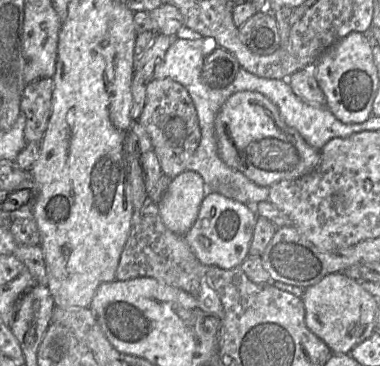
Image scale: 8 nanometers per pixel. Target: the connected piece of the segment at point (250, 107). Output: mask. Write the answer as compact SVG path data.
M254 91L232 94L215 119L218 154L229 167L243 173L256 185L270 187L313 171L320 161L320 150L310 146L294 128L281 118L277 106Z

